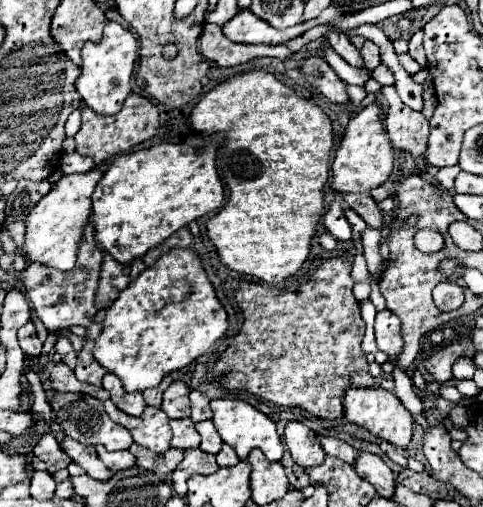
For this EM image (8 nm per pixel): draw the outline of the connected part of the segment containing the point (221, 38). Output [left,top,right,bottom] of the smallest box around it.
[200,22,292,66]

